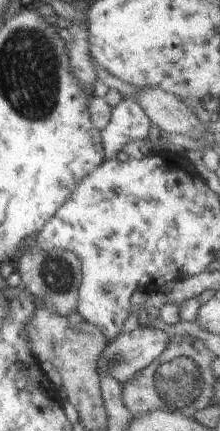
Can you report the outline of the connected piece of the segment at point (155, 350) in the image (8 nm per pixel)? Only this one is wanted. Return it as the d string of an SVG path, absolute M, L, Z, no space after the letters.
M139 326L128 333L119 331L99 355L96 370L98 374L108 372L120 386L124 385L165 350L170 338L160 330Z

